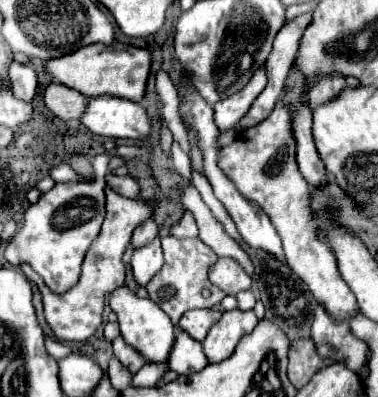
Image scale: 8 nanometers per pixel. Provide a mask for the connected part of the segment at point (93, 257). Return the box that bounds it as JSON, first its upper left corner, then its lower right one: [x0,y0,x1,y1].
[20,186,152,342]

